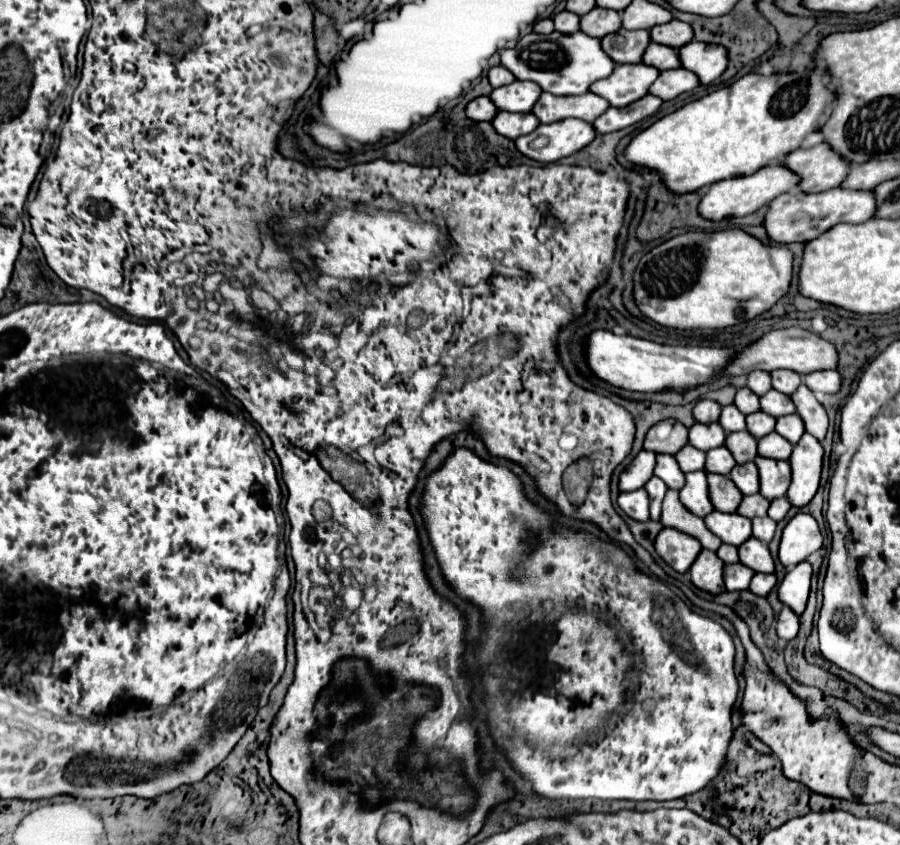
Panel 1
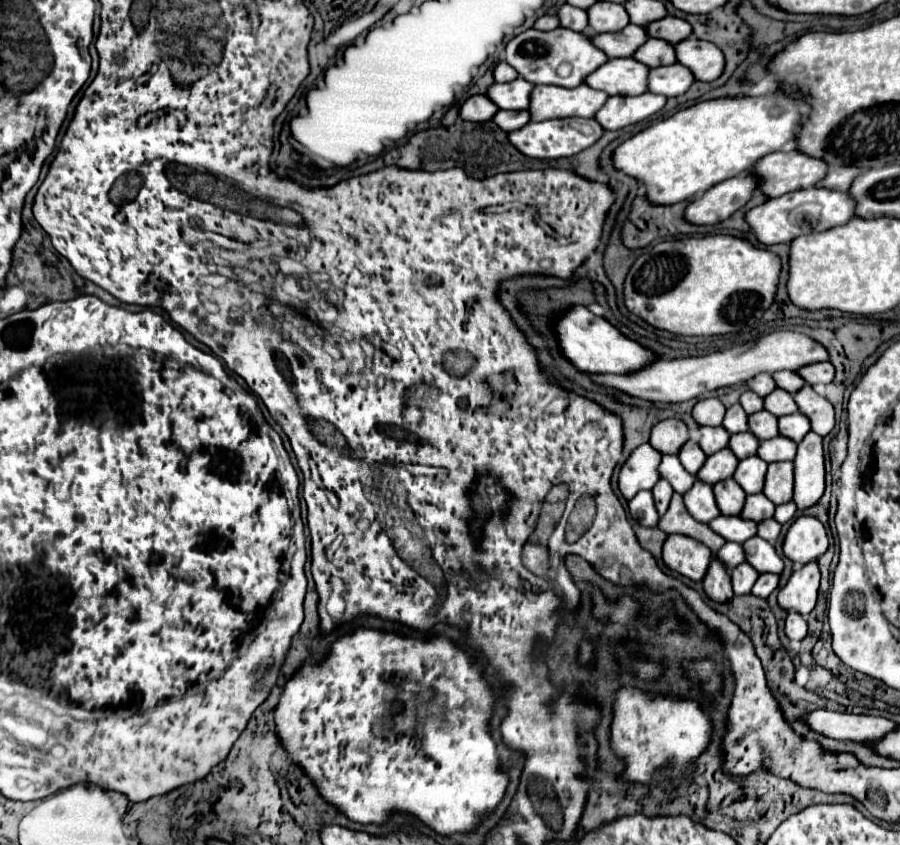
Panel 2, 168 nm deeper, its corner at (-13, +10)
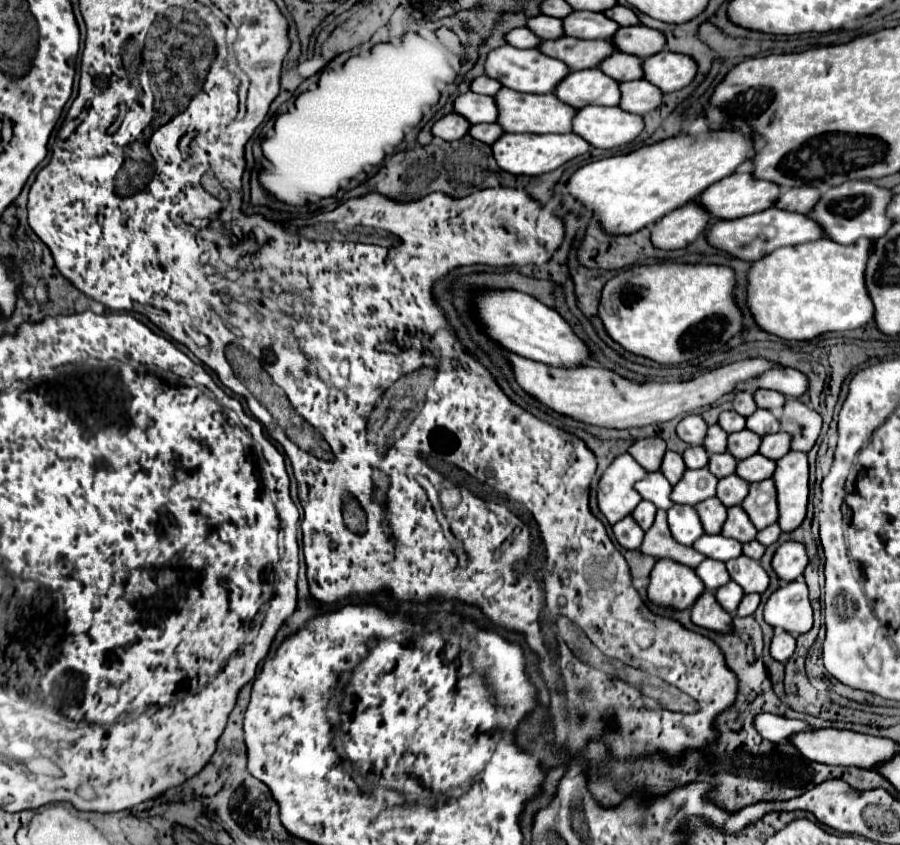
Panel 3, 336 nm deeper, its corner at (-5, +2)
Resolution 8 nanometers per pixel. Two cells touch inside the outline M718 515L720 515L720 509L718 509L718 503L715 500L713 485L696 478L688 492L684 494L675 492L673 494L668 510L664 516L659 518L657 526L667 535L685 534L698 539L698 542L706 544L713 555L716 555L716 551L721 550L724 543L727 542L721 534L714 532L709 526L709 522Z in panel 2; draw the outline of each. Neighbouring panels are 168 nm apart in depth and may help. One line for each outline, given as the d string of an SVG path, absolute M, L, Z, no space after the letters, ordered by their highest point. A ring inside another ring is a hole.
M695 479L693 486L683 494L684 504L695 521L709 523L720 515L718 503L715 500L713 485Z
M679 492L673 494L668 510L659 518L657 526L667 535L685 534L698 539L698 542L703 542L708 546L713 555L716 555L716 551L721 550L727 542L721 534L710 528L709 523L695 521L686 509L683 494Z

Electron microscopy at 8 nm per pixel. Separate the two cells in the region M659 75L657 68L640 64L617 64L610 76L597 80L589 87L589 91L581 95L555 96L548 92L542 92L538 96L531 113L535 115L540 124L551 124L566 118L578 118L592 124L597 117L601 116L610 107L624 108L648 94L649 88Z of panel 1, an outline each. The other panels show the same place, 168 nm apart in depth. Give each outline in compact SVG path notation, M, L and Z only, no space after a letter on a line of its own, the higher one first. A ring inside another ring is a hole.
M617 64L610 76L597 80L589 92L609 102L610 107L624 108L648 94L659 75L657 68L640 64Z
M589 91L573 96L555 96L542 92L531 113L540 124L551 124L566 118L578 118L592 124L608 108L609 102Z

